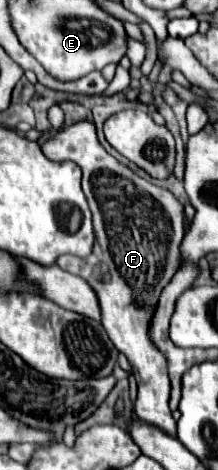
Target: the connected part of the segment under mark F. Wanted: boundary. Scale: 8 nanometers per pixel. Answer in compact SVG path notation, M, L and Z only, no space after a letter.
M88 121L52 133L52 137L44 141L42 151L52 161L72 161L82 169L82 191L92 211L96 235L94 249L86 259L60 255L56 265L86 279L86 283L94 287L102 311L100 323L114 347L128 357L138 383L138 397L134 401L136 417L176 437L176 421L168 407L170 381L166 375L166 359L152 345L148 325L162 289L178 271L180 241L184 237L184 207L170 191L148 183L108 155L96 137L96 127Z

